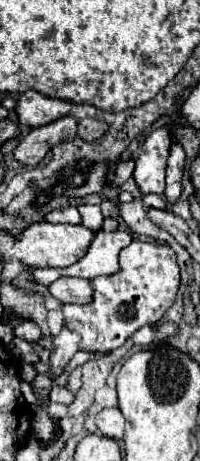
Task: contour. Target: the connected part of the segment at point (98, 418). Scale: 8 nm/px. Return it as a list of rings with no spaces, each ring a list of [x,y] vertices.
[[[115,407],[115,409],[101,409],[97,415],[95,415],[95,423],[97,423],[97,429],[111,437],[111,439],[121,439],[123,437],[123,425],[125,425],[125,419],[121,415],[121,411]]]

